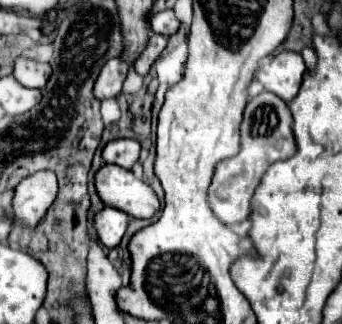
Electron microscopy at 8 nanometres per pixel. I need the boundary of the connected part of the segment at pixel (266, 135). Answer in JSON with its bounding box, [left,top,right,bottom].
[208,92,296,226]

